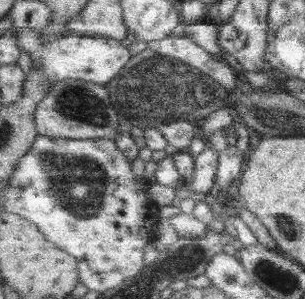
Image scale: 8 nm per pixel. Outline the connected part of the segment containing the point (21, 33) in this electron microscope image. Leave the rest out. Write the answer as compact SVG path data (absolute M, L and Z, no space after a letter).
M17 28L19 46L29 54L31 61L40 63L46 79L50 83L57 83L63 79L81 79L88 82L105 85L109 83L127 63L131 57L131 51L127 45L116 39L103 36L79 36L69 33L65 37L43 43L42 33L33 28Z

